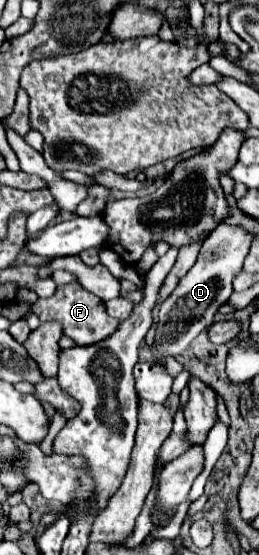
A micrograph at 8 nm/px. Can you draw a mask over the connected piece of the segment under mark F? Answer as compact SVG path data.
M72 283L72 285L58 285L54 295L48 297L48 299L38 299L30 311L44 323L44 321L58 321L60 327L62 327L62 333L66 337L70 337L76 345L80 347L86 347L86 345L94 345L94 343L100 343L104 341L106 337L110 337L118 327L120 327L120 321L110 317L106 313L106 307L104 303L92 295L90 291L82 289L82 285L78 283Z

